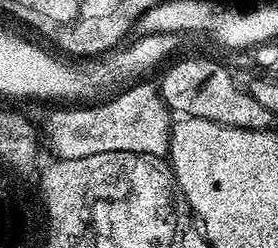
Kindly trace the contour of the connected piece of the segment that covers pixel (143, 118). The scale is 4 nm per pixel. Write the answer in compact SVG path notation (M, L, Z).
M144 82L133 83L103 102L96 102L91 106L64 106L68 108L62 109L61 112L50 113L44 128L42 124L42 132L43 135L44 132L48 135L48 144L57 152L55 155L61 160L84 158L90 154L102 152L137 152L167 157L172 143L173 113L164 104L164 100L160 97L159 87L155 83L140 83Z

